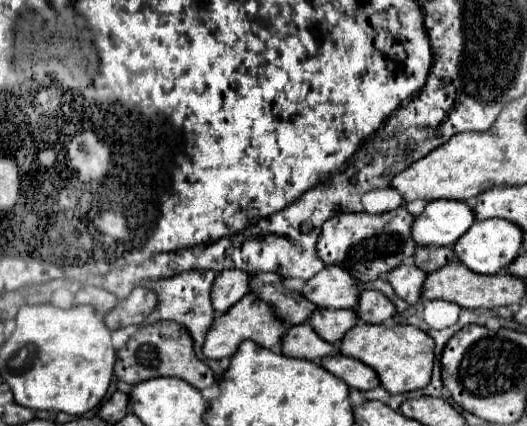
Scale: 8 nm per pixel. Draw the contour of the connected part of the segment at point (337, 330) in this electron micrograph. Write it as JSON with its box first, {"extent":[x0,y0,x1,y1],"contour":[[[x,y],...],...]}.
{"extent":[309,308,359,344],"contour":[[[319,308],[309,320],[315,332],[331,344],[339,344],[345,332],[349,332],[357,322],[359,318],[355,310],[323,310],[323,308]]]}

